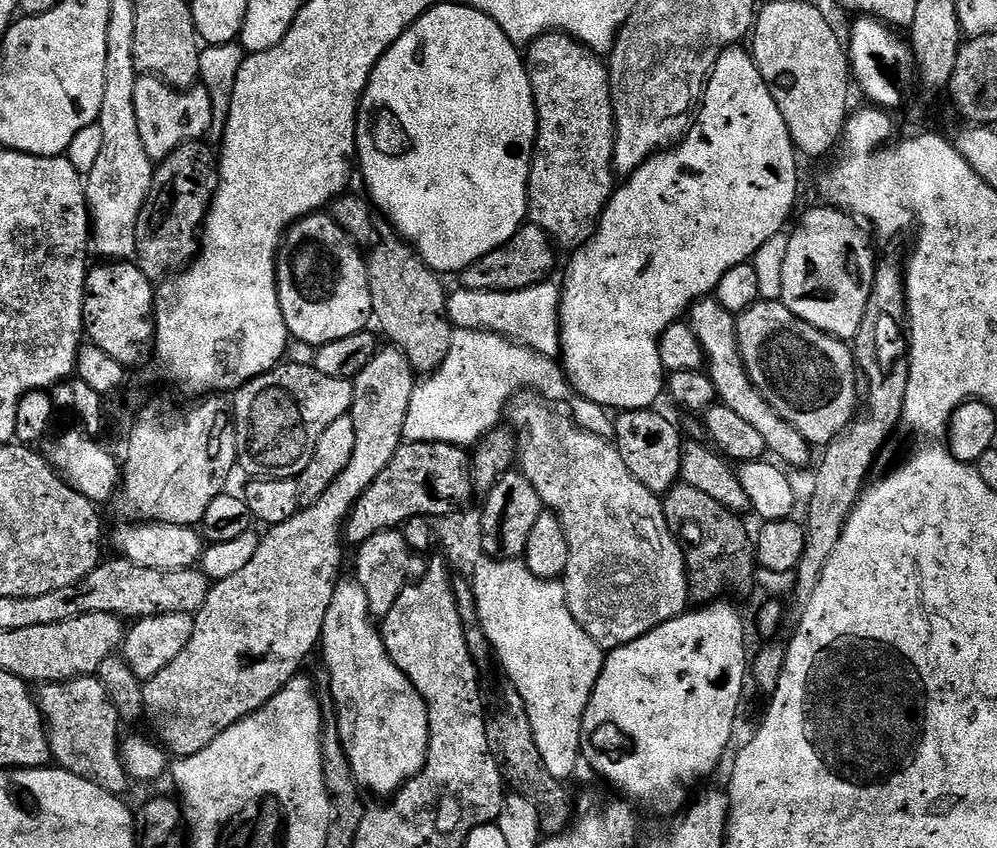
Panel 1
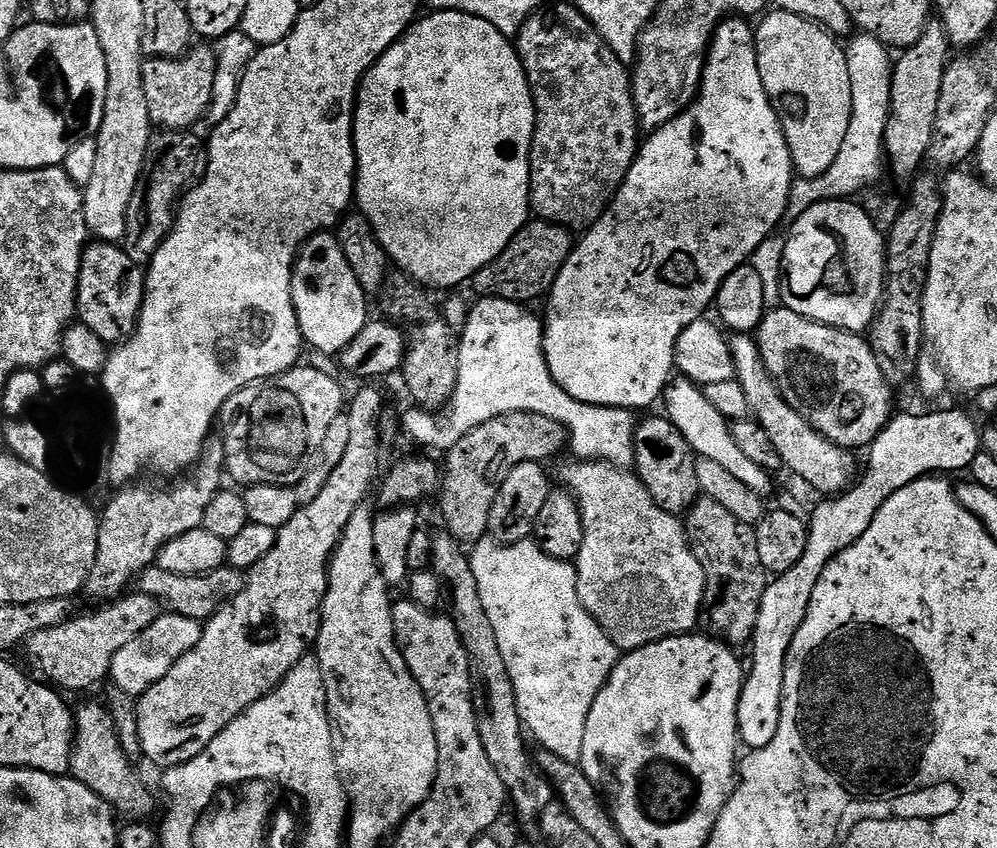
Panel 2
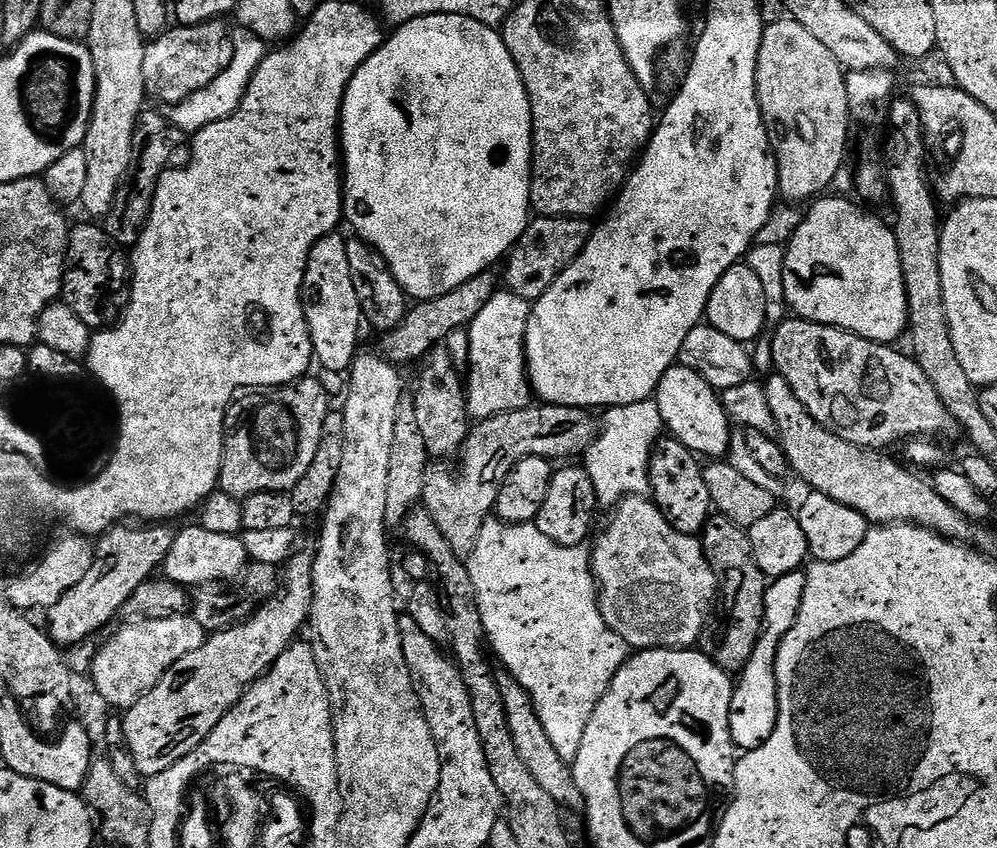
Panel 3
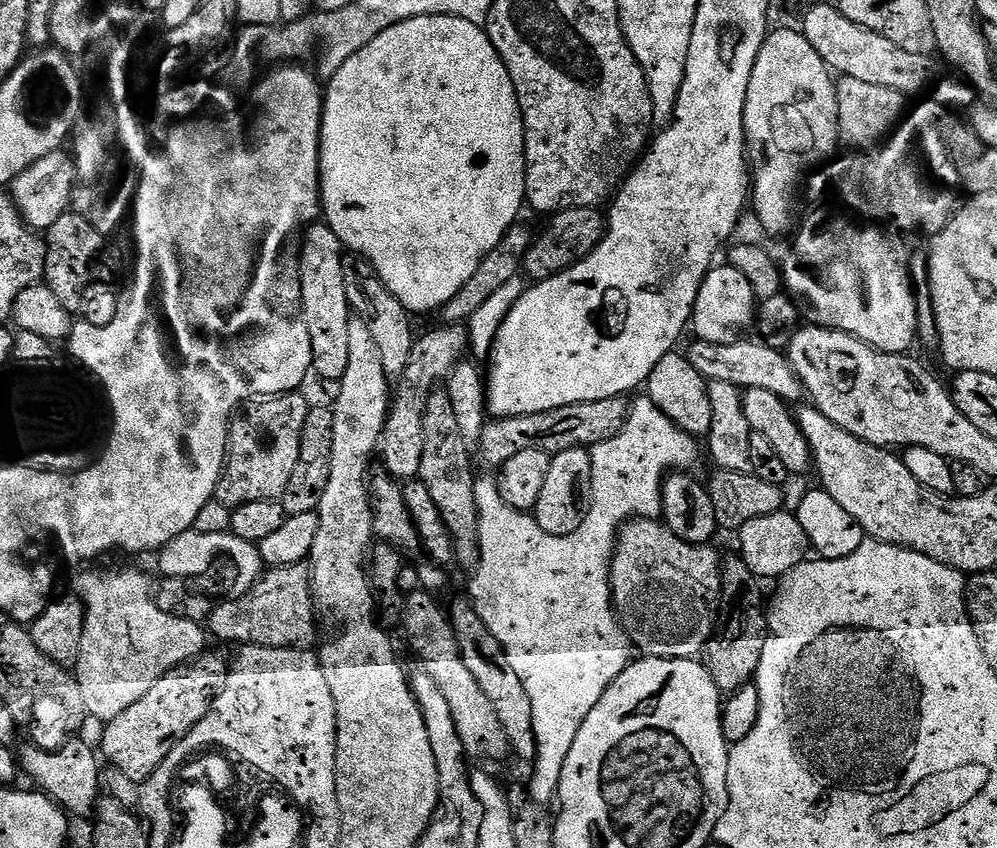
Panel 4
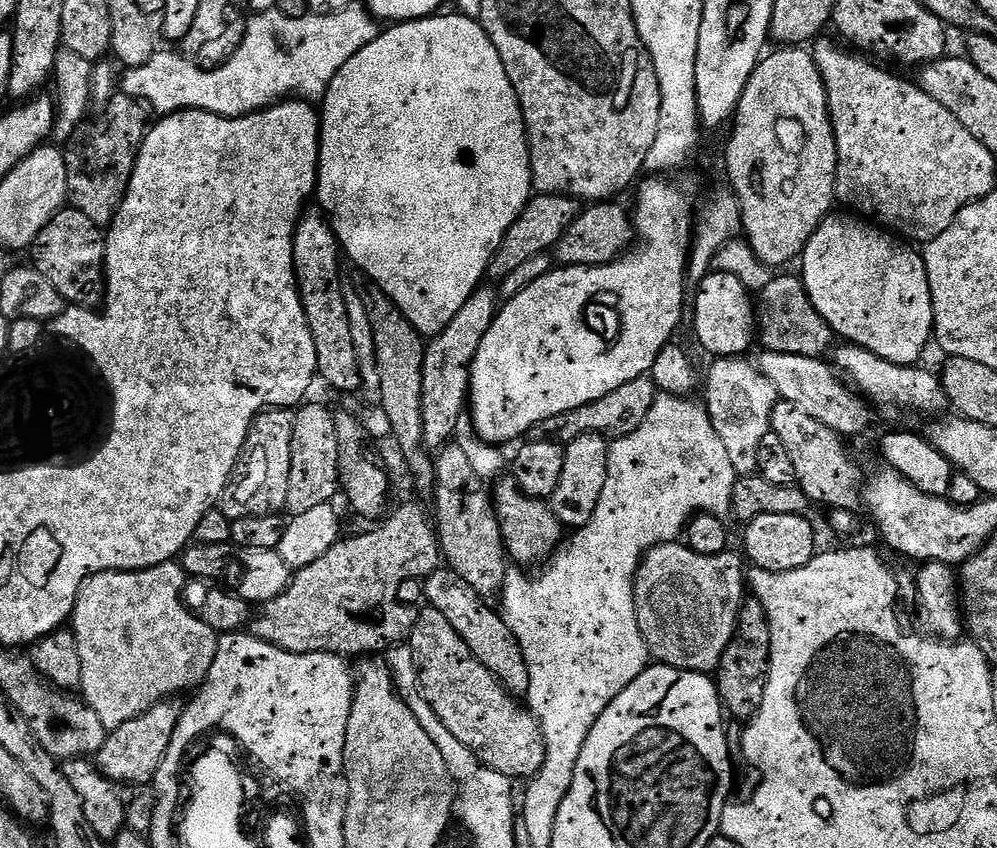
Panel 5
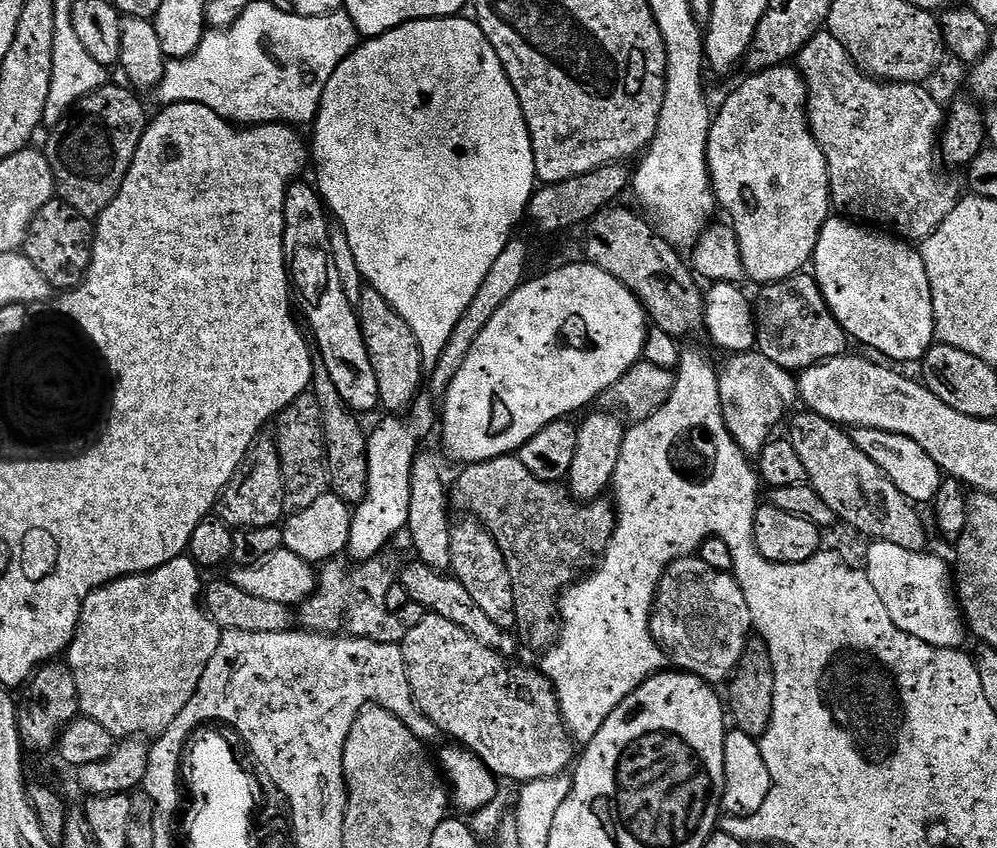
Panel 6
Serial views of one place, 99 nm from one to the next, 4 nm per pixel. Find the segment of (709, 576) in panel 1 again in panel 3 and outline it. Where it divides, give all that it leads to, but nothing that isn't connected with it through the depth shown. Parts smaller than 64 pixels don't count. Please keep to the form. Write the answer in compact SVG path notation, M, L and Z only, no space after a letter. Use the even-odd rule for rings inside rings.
M719 514L708 517L702 533L706 562L714 570L718 584L718 611L700 636L699 651L729 674L738 674L750 662L754 646L764 630L764 599L769 581L754 562L754 550L745 529Z

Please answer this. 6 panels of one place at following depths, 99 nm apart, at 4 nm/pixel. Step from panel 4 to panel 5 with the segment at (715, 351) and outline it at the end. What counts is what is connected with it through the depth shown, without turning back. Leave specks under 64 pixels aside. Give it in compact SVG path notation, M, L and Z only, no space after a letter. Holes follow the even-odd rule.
M761 351L759 355L754 365L774 384L779 399L794 402L798 410L810 414L810 418L818 418L818 422L830 426L839 436L851 438L867 430L873 409L859 392L841 379L831 363L823 364L823 359L798 354Z

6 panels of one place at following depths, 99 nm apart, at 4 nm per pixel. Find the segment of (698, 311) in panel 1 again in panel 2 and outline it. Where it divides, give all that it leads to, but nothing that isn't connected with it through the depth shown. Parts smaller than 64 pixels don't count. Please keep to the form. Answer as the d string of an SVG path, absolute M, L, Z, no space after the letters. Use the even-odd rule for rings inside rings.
M736 334L728 341L730 354L736 367L735 380L740 383L746 394L749 413L770 434L774 447L778 450L778 458L782 458L784 468L792 471L800 480L805 480L810 487L820 494L840 494L853 483L852 456L853 453L839 444L832 443L810 426L806 418L802 418L786 403L782 394L776 389L776 383L770 379L764 369L760 348L755 339L748 334Z

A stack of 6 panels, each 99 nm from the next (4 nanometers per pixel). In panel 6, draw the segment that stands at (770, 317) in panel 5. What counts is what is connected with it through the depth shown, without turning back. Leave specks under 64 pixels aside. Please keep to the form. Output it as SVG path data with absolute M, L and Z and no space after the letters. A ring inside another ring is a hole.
M797 274L777 284L765 284L759 292L760 297L755 297L754 300L756 348L760 354L777 363L785 371L799 374L810 366L833 360L836 356L845 355L849 351L850 337L842 330L838 318L834 318L815 275Z

